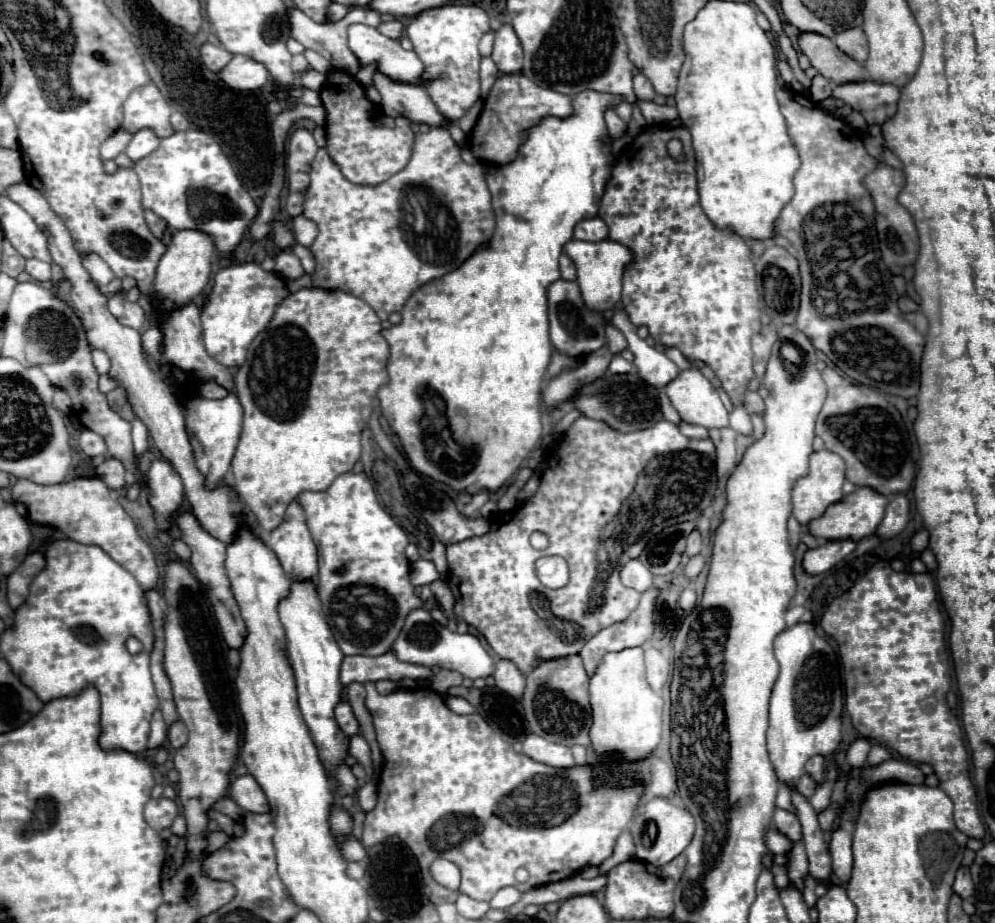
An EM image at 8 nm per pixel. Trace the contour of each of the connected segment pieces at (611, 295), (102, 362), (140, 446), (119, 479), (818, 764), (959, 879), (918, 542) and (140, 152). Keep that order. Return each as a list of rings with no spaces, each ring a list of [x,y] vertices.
[[[571,239],[569,243],[563,245],[563,251],[573,259],[575,269],[577,269],[577,283],[583,293],[583,301],[587,301],[589,309],[599,309],[607,311],[613,309],[613,305],[621,299],[621,279],[623,279],[623,267],[627,261],[633,259],[633,253],[615,241],[579,241]]]
[[[93,351],[93,365],[95,365],[95,369],[97,369],[97,373],[99,375],[105,375],[107,371],[109,371],[109,357],[103,353],[103,351]]]
[[[135,419],[133,421],[133,449],[135,449],[135,457],[137,457],[137,461],[139,461],[139,457],[147,451],[147,427],[139,421],[139,419]]]
[[[105,459],[97,467],[97,477],[109,487],[109,489],[121,489],[125,485],[125,467],[117,459]]]
[[[815,755],[815,757],[811,757],[811,759],[807,761],[807,765],[805,765],[805,769],[807,769],[809,777],[817,783],[817,787],[819,787],[819,785],[823,785],[823,781],[825,781],[823,763],[825,763],[825,759],[823,759],[823,757],[819,757],[819,755]]]
[[[959,867],[957,875],[955,875],[955,883],[953,883],[953,891],[961,897],[961,899],[969,899],[973,895],[973,881],[971,881],[971,873],[967,867]]]
[[[923,529],[923,531],[919,531],[919,533],[913,535],[913,539],[911,539],[911,549],[917,551],[917,553],[921,553],[923,549],[927,547],[927,543],[929,543],[929,533]]]
[[[141,129],[139,133],[133,135],[131,143],[125,149],[125,155],[133,161],[139,161],[139,159],[147,157],[149,153],[153,153],[159,147],[159,141],[161,139],[155,135],[153,129]]]

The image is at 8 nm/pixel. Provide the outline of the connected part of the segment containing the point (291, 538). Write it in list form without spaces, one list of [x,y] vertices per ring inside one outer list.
[[[297,499],[289,503],[285,521],[261,537],[291,579],[301,581],[317,575],[317,549],[305,523],[305,511]]]

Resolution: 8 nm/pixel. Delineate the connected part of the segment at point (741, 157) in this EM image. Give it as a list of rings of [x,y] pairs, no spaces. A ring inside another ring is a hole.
[[[737,1],[707,3],[707,7],[687,23],[683,49],[685,63],[679,75],[675,101],[679,117],[693,137],[699,203],[717,229],[733,229],[733,233],[743,239],[773,239],[777,235],[775,221],[793,197],[793,175],[801,165],[775,97],[775,49],[767,33],[757,25],[755,9],[749,3]]]

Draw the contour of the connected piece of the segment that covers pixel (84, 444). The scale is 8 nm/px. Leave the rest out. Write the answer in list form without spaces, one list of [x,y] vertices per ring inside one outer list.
[[[85,429],[79,435],[79,447],[87,457],[103,457],[103,455],[107,455],[107,445],[105,445],[103,437],[99,437],[97,433],[93,433],[89,429]]]

